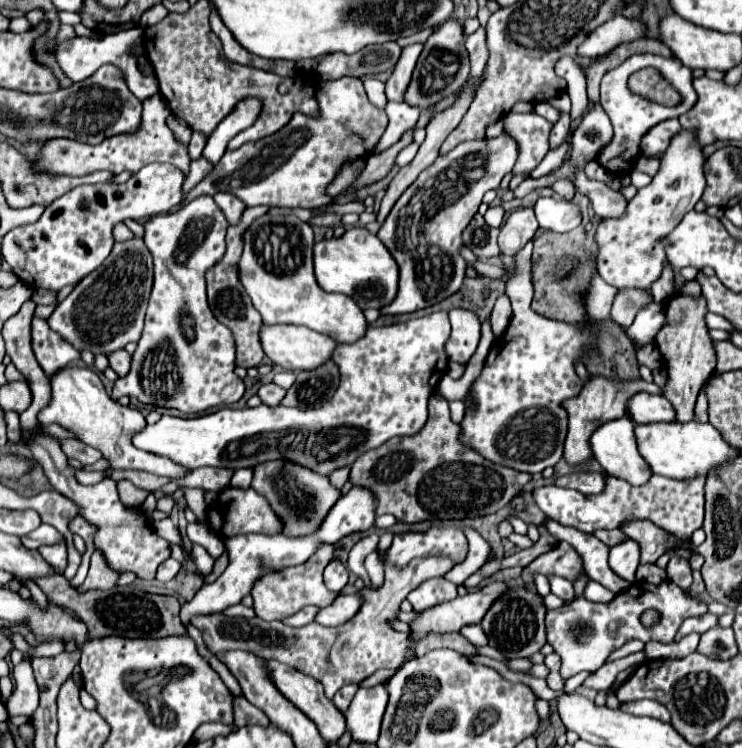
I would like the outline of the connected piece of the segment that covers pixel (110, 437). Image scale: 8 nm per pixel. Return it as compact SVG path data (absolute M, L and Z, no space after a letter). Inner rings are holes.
M76 365L62 367L50 377L50 387L50 403L38 413L38 421L42 425L58 423L66 425L66 429L74 429L82 443L98 447L102 451L102 455L112 465L110 469L140 469L162 477L182 477L186 473L186 469L176 467L166 457L154 457L152 453L134 449L134 445L130 445L130 433L136 433L138 429L146 427L144 415L134 407L122 407L118 401L110 399L94 369Z

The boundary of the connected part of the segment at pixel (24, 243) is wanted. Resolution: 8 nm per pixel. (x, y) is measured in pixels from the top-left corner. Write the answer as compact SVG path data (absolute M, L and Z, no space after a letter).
M150 163L122 185L110 185L110 183L80 185L78 189L72 189L64 197L50 203L36 223L10 229L2 241L4 261L12 267L12 271L24 283L28 283L34 289L44 287L44 289L60 291L64 285L76 285L78 281L82 281L82 277L86 277L86 273L94 271L110 255L112 245L114 245L112 227L116 223L120 223L124 219L138 221L138 219L146 219L146 217L152 217L158 213L168 213L170 207L174 207L174 205L178 205L178 201L182 201L182 183L184 183L184 173L180 169L176 169L174 165Z

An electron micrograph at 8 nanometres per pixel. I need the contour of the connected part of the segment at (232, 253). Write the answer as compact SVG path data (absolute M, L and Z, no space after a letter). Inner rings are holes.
M258 205L246 208L247 214L242 215L240 223L228 229L228 235L226 235L228 249L226 249L222 261L206 271L206 289L208 289L208 303L210 303L214 317L220 323L224 323L226 327L230 327L232 335L236 339L236 365L248 369L248 367L258 367L262 357L264 357L260 341L258 341L258 325L262 325L262 319L260 319L260 313L250 305L250 297L246 297L246 291L242 289L242 285L238 285L238 277L234 277L234 261L238 261L238 257L242 255L242 233L244 233L244 229L258 217L267 213L269 207Z

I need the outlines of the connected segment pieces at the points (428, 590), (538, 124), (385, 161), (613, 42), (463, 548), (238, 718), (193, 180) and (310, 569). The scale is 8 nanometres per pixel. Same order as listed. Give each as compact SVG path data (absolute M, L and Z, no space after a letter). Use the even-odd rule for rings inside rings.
M434 577L434 579L418 585L406 599L412 603L414 611L422 611L422 609L428 609L430 605L450 601L456 595L458 595L456 585L452 581L448 581L444 577Z
M508 113L504 117L504 131L518 141L520 153L514 173L532 173L548 153L548 135L552 125L536 113Z
M406 131L398 143L394 143L392 147L388 147L385 151L377 155L368 157L366 167L361 175L352 183L355 191L359 191L366 186L386 177L395 165L396 155L412 143L412 133Z
M614 15L600 27L596 27L584 43L578 45L578 55L580 57L598 57L604 55L606 51L614 49L620 43L630 43L634 39L640 39L644 35L644 25L642 21L630 21L624 19L622 15Z
M442 527L428 533L402 533L394 537L392 547L386 553L386 561L398 567L408 565L414 557L426 557L430 553L444 553L456 563L462 563L468 553L468 541L460 529Z
M234 695L234 727L240 725L268 725L268 717L254 705L250 705L244 697Z
M204 157L192 161L192 165L190 165L190 173L186 175L184 193L186 193L186 189L192 189L194 185L198 185L198 181L202 181L202 177L206 177L206 173L210 173L210 169L214 169L214 165L212 165L210 161L206 161Z
M324 543L318 547L318 551L304 565L284 567L280 571L272 571L272 573L262 575L250 591L250 595L254 599L256 615L264 621L280 621L288 615L294 615L296 611L300 611L306 605L317 605L319 608L325 608L332 604L340 593L330 593L322 581L322 571L330 563L332 551L334 551L334 547Z

